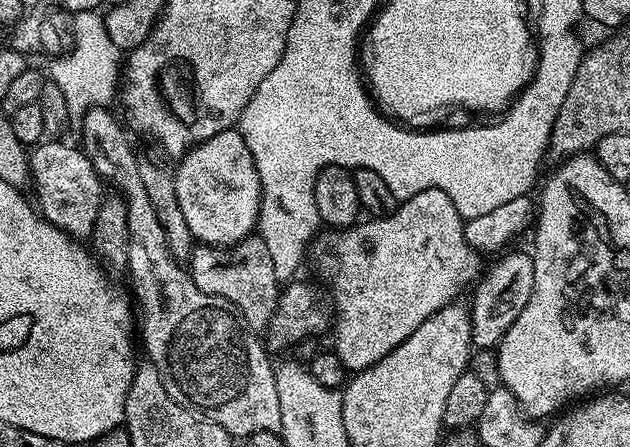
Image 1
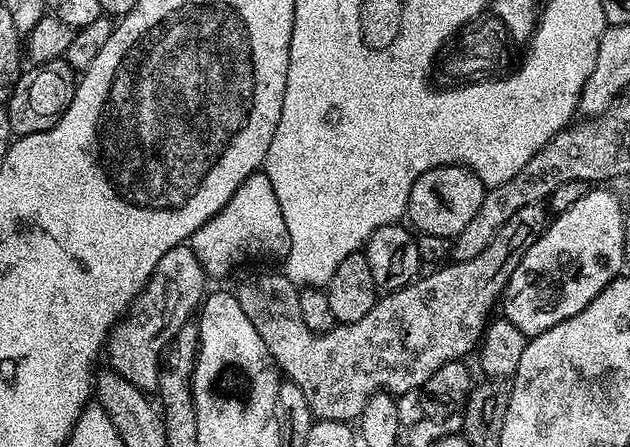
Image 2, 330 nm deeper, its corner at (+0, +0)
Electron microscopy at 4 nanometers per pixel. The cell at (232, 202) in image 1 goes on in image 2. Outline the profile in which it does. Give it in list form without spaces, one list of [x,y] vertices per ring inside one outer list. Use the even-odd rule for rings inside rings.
[[[263,170],[250,174],[250,178],[234,190],[230,202],[190,237],[190,246],[209,277],[224,276],[247,260],[283,261],[291,245],[282,206],[278,206],[274,186],[270,186],[270,178]]]

